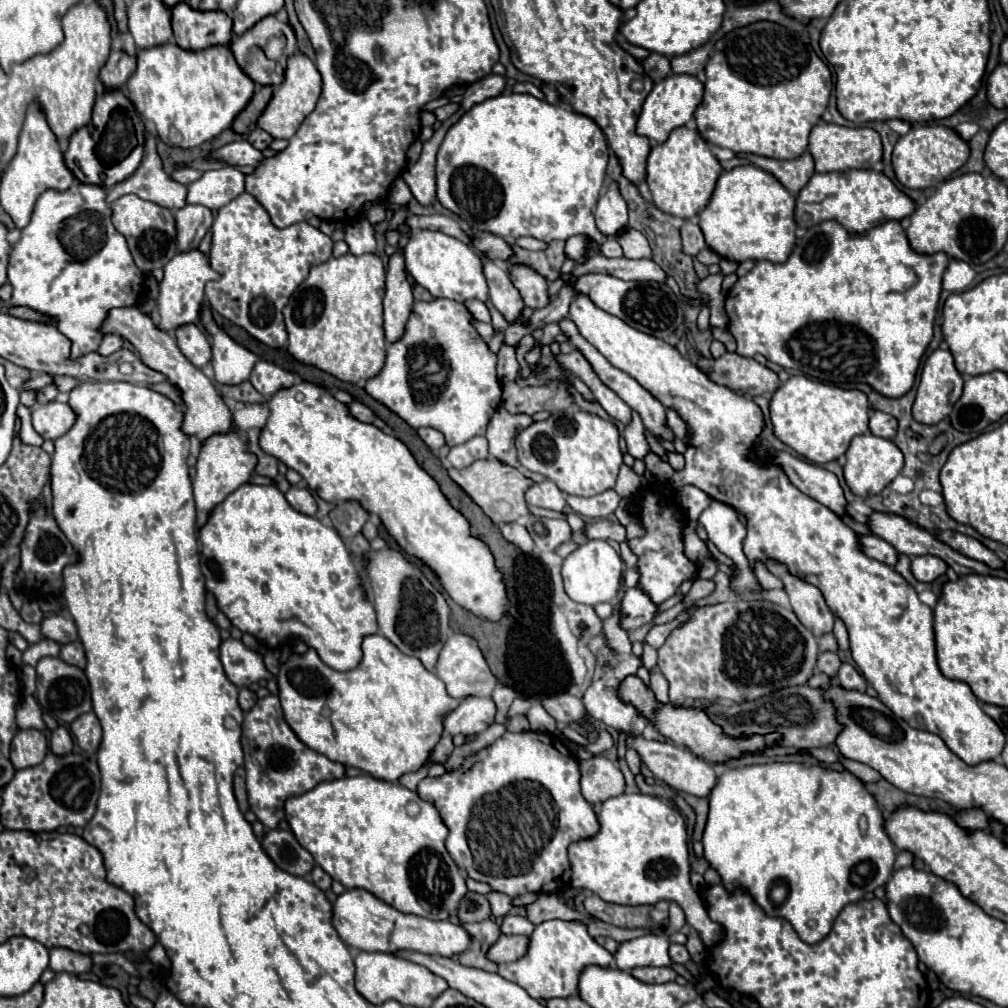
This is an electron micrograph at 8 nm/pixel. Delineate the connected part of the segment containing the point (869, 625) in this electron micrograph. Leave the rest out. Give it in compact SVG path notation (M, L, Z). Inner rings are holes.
M578 293L572 299L568 319L574 321L580 335L588 343L592 343L614 367L634 377L666 409L674 409L680 415L688 431L688 445L684 453L686 467L674 473L672 485L676 489L684 485L696 485L706 495L710 495L720 503L730 505L746 519L748 535L744 539L744 555L748 557L752 569L756 561L768 563L772 559L784 565L788 573L804 579L806 583L822 591L830 611L844 621L850 635L852 659L860 667L864 679L876 689L878 699L886 707L890 707L896 717L904 719L910 727L926 729L938 735L948 745L948 749L956 753L964 763L978 765L984 761L998 759L1006 743L1002 729L982 711L972 689L962 681L944 677L936 663L932 609L918 599L914 587L894 567L888 567L868 557L858 543L858 533L850 529L836 513L828 511L828 507L824 507L822 503L818 503L816 499L812 499L810 495L794 487L780 465L776 463L764 465L760 459L754 457L756 449L762 445L760 435L764 431L764 415L760 407L752 399L746 399L734 393L732 389L714 383L690 359L680 355L676 347L668 345L658 337L636 331L616 315L610 315L604 309L596 307L592 299L584 293Z

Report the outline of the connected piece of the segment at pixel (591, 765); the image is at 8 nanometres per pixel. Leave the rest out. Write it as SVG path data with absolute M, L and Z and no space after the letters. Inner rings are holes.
M598 755L588 761L580 761L580 771L582 771L582 795L586 801L594 803L604 803L610 797L618 797L624 793L624 775L622 771L608 761L606 757Z

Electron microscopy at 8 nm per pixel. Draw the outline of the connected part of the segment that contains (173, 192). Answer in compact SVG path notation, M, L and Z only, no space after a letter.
M146 131L146 141L144 141L144 159L140 167L122 183L114 185L108 191L106 201L112 203L122 195L134 193L140 199L158 203L160 207L166 207L170 211L182 209L186 205L186 195L188 187L174 181L162 167L162 159L156 153L156 137L154 133Z

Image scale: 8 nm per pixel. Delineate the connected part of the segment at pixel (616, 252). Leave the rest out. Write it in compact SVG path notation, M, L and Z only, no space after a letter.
M608 237L604 243L602 243L602 255L604 257L622 257L622 247L620 247L620 243L616 241L616 239L612 239L612 237Z

